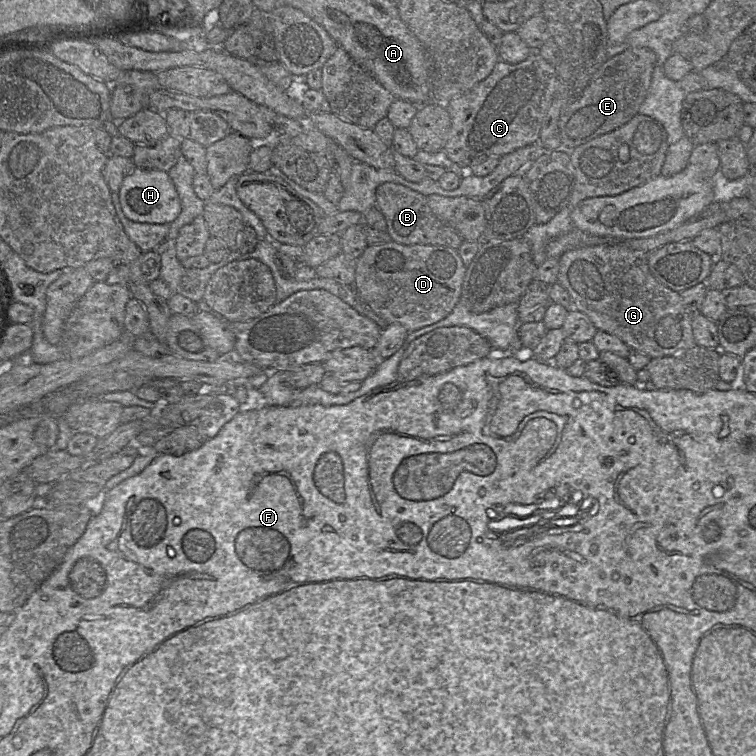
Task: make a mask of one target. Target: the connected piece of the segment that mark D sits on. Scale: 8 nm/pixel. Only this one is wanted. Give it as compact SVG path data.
M392 240L368 245L357 258L353 288L388 325L400 324L410 333L451 313L461 297L466 267L457 249L449 246L402 245Z

